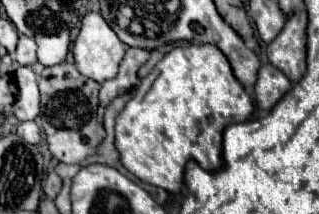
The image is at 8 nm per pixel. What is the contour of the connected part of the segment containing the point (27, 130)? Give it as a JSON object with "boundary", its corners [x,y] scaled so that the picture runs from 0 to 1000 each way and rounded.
{"boundary":[[[66,570],[66,579],[53,589],[53,626],[60,626],[72,654],[85,654],[91,673],[122,682],[129,607],[122,607],[122,589],[116,589],[110,570]]]}

